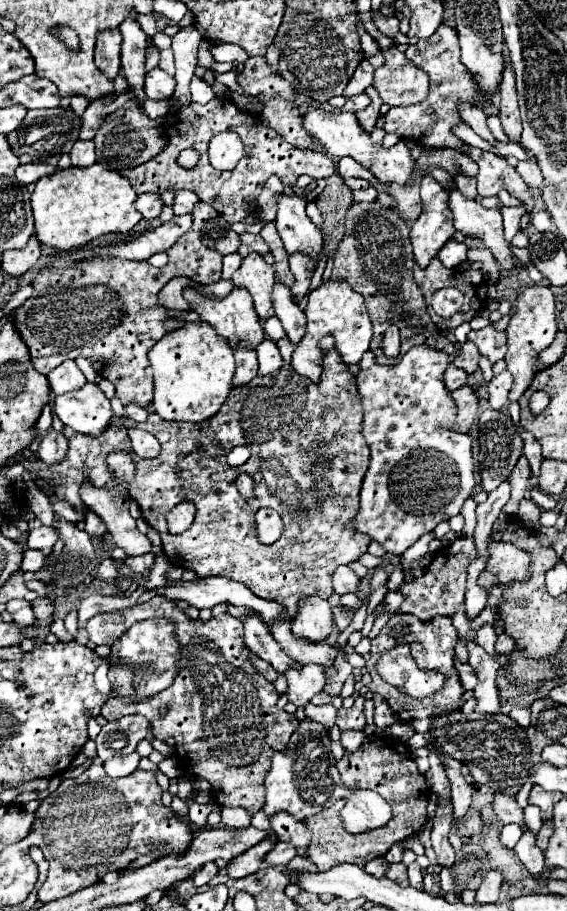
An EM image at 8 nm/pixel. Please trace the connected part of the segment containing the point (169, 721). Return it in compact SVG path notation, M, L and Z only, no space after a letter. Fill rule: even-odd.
M153 596L149 602L125 608L119 612L98 614L92 617L87 625L89 640L95 644L113 644L121 634L125 634L133 624L147 620L151 616L167 616L175 626L177 626L177 640L181 644L183 652L183 668L179 676L175 678L175 684L157 696L127 704L125 700L133 696L133 684L131 680L135 678L135 672L129 670L127 666L113 666L109 668L109 680L113 684L113 690L117 698L111 698L103 706L103 716L107 720L117 720L127 715L141 714L149 720L151 732L157 740L167 740L175 738L175 756L179 758L183 770L195 778L205 778L211 784L211 794L217 804L221 806L233 806L233 808L245 808L249 814L255 814L263 806L263 796L265 796L265 786L263 780L271 768L271 758L275 752L285 752L291 734L297 730L297 718L293 714L287 714L285 710L277 708L277 690L273 684L269 684L251 664L251 654L247 646L243 644L243 622L229 614L221 614L217 618L211 618L207 622L191 620L183 610L177 608L175 602L163 598L163 596ZM165 704L169 706L167 716L159 714L159 706Z

